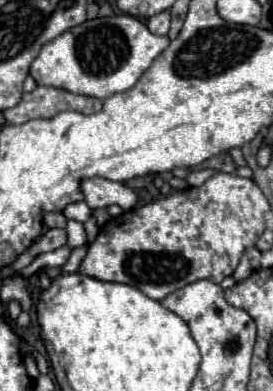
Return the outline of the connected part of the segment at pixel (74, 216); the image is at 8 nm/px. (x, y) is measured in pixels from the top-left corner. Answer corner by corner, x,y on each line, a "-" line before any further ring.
85,201
69,204
63,214
68,220
76,220
78,222
87,222
92,214
92,210
87,208

